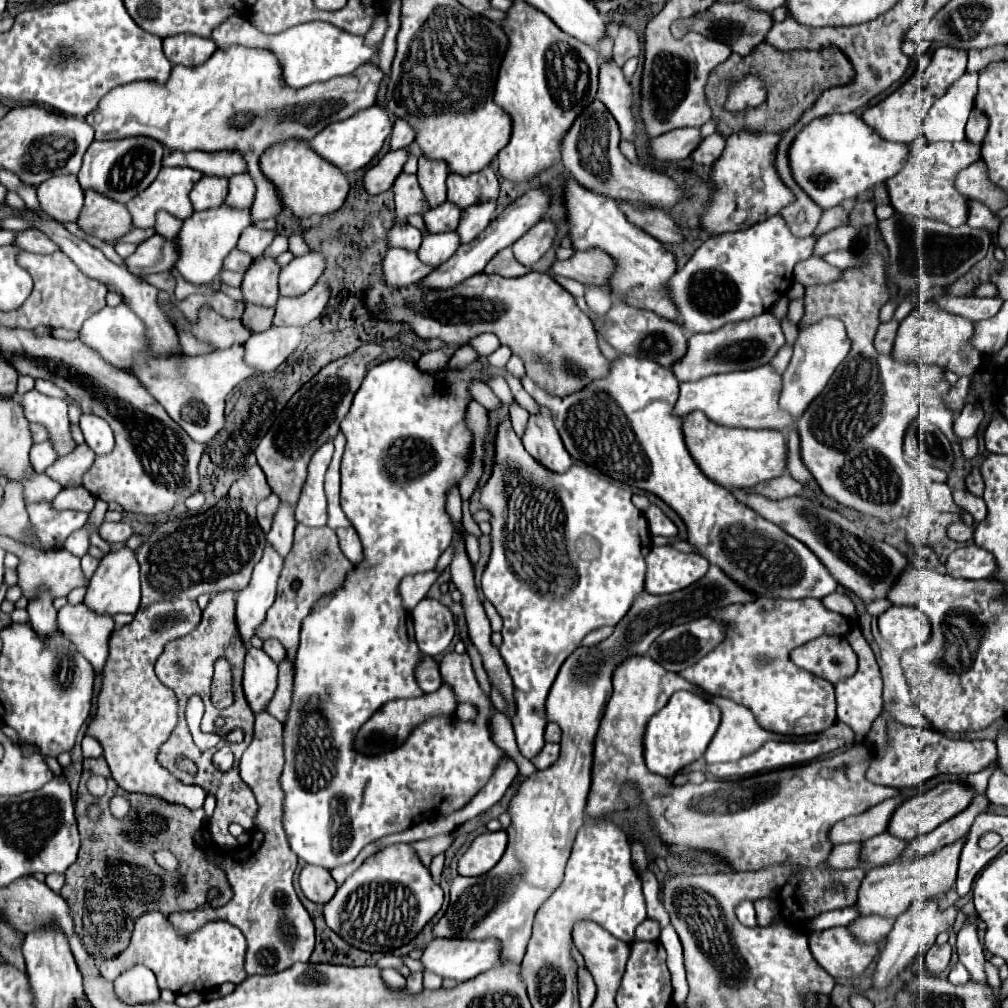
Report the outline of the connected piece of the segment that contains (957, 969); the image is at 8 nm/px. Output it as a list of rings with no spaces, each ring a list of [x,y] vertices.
[[[956,962],[956,964],[950,968],[948,980],[950,980],[952,984],[966,984],[966,982],[970,980],[970,974],[966,972],[966,968],[964,968],[962,962]]]

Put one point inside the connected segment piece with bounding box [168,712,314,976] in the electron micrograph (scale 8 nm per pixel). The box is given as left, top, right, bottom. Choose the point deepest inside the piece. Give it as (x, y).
(279, 931)

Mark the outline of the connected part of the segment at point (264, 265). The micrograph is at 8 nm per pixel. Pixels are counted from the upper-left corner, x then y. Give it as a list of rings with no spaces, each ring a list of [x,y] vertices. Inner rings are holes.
[[[256,258],[240,284],[242,302],[256,306],[274,306],[278,300],[278,274],[274,258]]]

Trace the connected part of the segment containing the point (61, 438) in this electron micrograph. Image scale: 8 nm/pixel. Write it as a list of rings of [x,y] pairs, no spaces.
[[[32,388],[22,396],[22,408],[30,422],[40,422],[50,430],[50,442],[58,456],[66,456],[74,450],[76,442],[70,436],[68,406],[64,400],[54,400],[52,396],[40,394]]]

